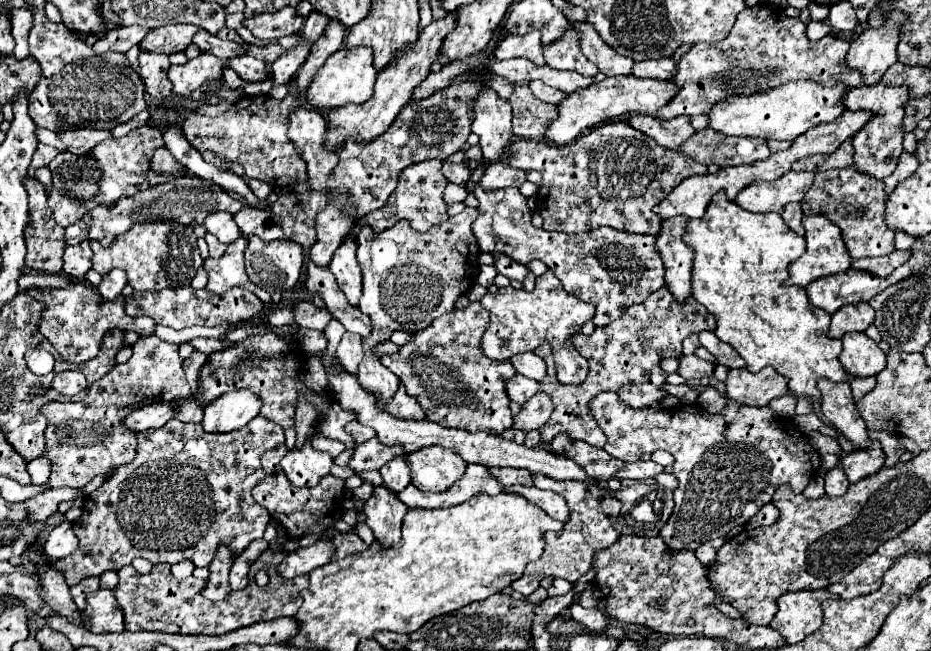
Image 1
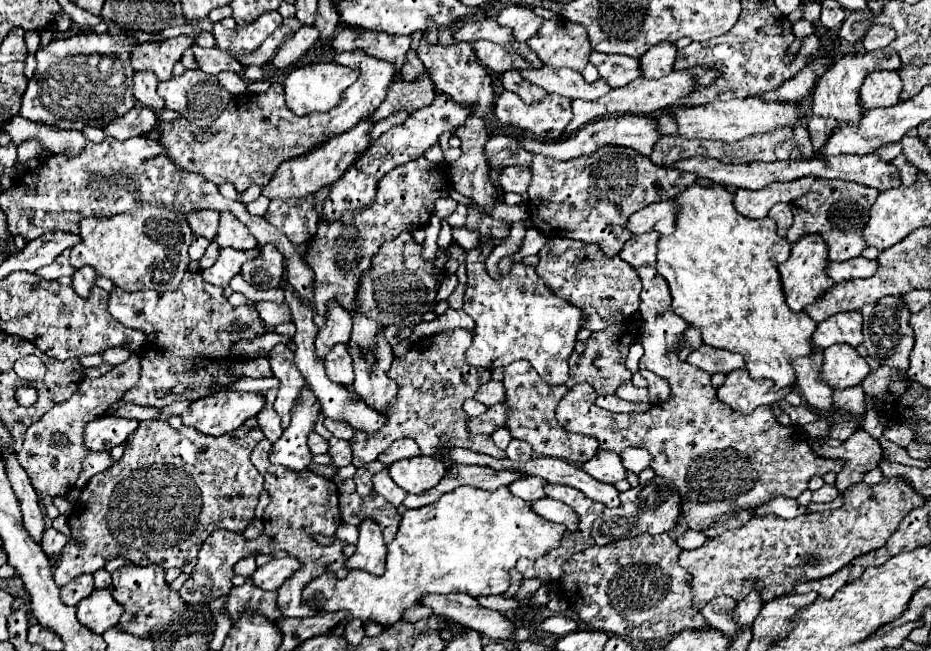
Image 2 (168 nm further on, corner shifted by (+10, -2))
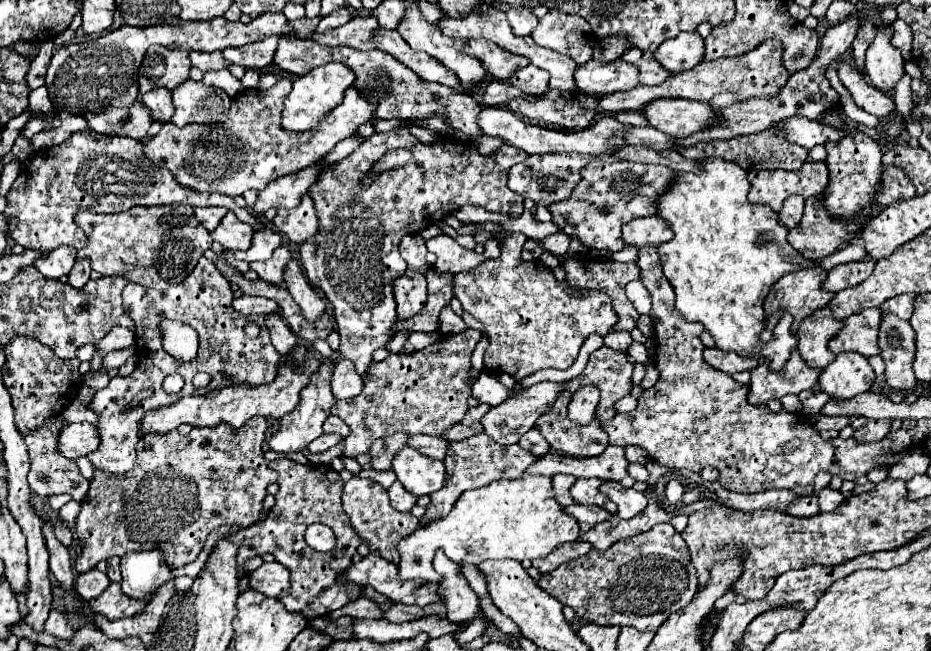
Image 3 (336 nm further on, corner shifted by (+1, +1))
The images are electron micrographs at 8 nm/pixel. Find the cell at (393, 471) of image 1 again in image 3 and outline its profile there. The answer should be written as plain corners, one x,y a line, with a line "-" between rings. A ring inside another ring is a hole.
398,481
388,489
388,495
390,495
390,505
398,511
410,511
416,505
416,497
412,493
406,493
406,489
398,485

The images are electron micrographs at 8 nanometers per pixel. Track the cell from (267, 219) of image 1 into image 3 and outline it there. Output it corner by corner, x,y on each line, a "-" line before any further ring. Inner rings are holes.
228,211
226,217
220,221
220,225
210,235
226,251
236,251
236,249
244,251
250,247
250,239
254,235
254,229
250,225
238,221
238,217
232,211

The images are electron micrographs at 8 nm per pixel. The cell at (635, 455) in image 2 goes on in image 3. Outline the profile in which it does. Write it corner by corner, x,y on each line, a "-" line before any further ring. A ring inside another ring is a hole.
626,447
626,459
630,461
630,463
640,463
640,465
646,465
648,461
650,461
650,457
648,457
648,453
644,451
644,449
640,449
640,447

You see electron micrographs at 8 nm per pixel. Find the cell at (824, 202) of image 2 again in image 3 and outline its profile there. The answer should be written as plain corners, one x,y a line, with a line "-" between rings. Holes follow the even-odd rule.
818,195
818,197
806,199
804,213
802,213
802,219
800,219
798,227
788,231
788,243
806,259
822,259
822,257
830,255
830,253
846,247
852,239
856,239
860,235
860,229
862,229
862,221
860,219
854,219
854,221
832,219
826,213
824,205
822,205
822,195

